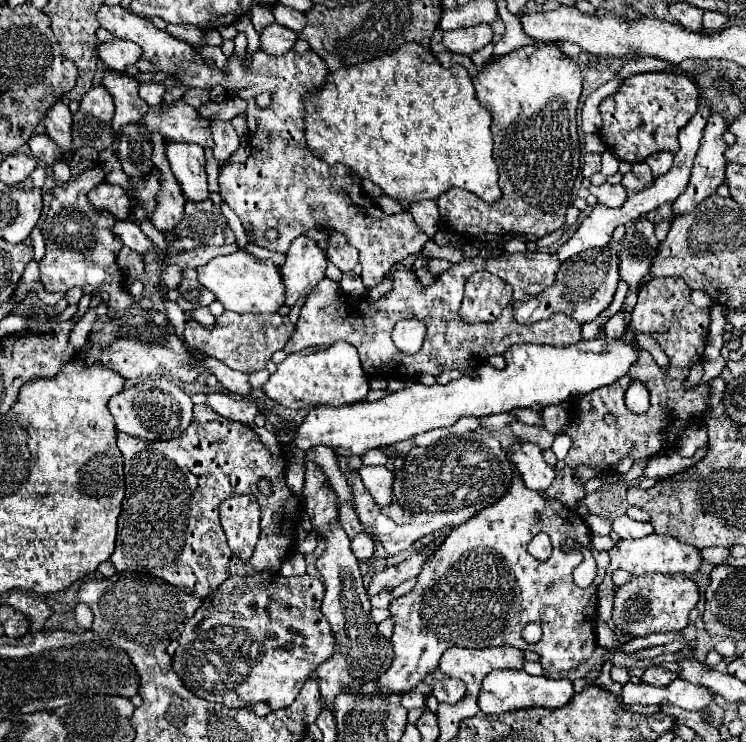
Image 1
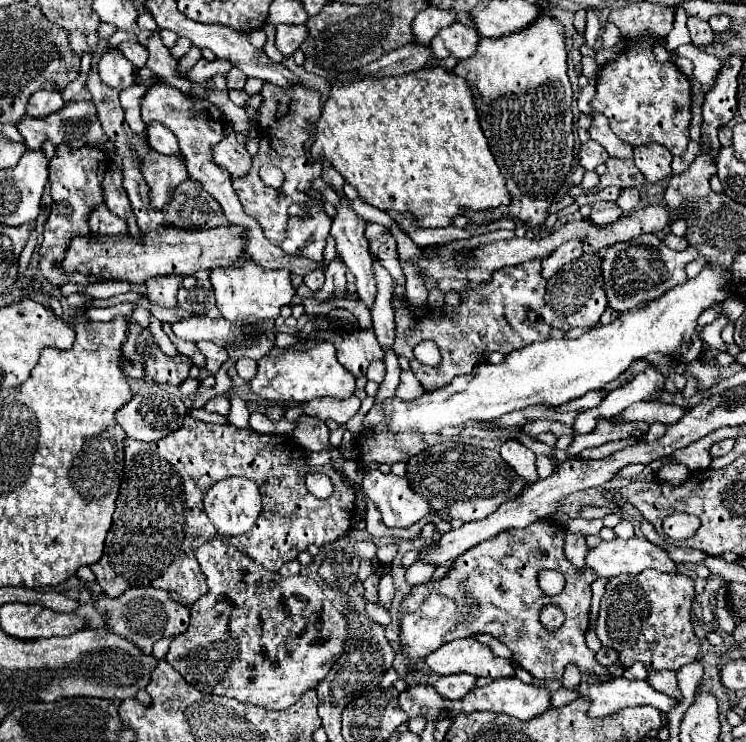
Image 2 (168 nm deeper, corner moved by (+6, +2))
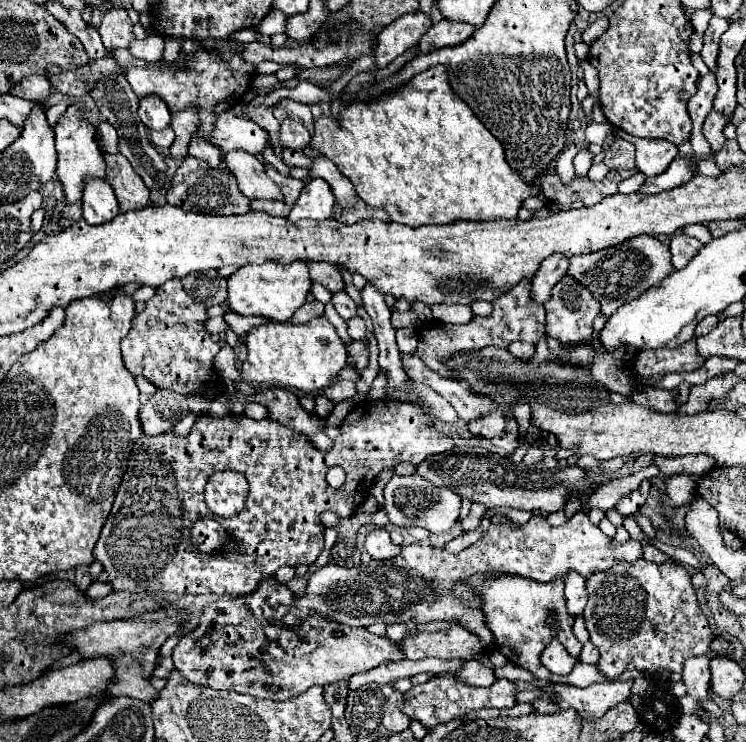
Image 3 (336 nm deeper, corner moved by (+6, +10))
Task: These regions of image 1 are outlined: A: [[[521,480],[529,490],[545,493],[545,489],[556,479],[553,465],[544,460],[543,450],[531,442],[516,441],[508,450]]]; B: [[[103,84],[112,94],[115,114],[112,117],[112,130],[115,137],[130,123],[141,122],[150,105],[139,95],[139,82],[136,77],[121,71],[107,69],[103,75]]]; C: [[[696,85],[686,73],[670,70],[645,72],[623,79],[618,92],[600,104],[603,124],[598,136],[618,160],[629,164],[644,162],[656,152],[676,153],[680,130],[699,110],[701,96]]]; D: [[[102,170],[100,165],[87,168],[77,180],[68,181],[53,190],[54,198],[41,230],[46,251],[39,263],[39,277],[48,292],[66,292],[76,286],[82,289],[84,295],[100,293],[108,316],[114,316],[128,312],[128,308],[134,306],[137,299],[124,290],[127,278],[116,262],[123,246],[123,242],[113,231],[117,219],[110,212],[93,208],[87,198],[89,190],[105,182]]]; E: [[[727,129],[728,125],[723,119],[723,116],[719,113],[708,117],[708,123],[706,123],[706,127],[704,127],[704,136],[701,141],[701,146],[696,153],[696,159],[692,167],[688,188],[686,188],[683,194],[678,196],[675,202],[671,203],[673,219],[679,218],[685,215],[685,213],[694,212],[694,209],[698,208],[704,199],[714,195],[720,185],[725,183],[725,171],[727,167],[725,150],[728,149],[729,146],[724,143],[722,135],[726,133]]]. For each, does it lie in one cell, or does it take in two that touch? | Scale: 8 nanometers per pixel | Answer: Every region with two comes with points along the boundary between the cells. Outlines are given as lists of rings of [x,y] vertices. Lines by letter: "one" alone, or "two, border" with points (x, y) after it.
A: one
B: one
C: one
D: one
E: one

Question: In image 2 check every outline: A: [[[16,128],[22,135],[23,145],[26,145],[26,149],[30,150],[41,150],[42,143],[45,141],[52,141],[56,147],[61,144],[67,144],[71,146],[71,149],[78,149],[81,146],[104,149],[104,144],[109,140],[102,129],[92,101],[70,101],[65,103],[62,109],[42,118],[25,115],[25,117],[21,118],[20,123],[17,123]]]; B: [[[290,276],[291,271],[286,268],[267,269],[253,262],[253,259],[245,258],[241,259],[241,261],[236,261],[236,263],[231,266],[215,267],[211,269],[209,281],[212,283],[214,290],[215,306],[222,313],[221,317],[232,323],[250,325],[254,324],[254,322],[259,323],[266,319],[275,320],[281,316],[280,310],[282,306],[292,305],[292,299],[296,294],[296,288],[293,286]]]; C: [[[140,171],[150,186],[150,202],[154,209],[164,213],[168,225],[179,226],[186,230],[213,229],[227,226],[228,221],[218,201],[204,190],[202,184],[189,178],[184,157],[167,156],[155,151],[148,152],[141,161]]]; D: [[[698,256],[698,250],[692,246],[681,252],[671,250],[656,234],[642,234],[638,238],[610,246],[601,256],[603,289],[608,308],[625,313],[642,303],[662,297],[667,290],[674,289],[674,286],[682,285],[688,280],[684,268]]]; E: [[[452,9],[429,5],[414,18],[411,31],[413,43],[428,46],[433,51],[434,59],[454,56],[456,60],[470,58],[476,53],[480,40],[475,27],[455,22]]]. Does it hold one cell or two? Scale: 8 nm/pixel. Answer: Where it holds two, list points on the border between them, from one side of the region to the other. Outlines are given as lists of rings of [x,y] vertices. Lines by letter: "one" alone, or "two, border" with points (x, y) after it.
A: one
B: one
C: two, border (188, 177), (173, 190), (169, 200), (161, 210)
D: one
E: two, border (455, 22), (446, 25), (428, 45)

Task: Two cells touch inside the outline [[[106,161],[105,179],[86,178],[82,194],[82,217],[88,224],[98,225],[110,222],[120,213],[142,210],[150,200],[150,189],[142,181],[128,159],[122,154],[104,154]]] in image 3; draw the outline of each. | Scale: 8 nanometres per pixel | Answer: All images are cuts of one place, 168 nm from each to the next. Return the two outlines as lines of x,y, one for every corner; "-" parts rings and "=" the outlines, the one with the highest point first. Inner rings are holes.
104,154
105,179
114,189
120,213
142,210
150,200
150,189
122,154
=
86,178
82,194
82,217
88,224
110,222
120,214
114,189
106,179

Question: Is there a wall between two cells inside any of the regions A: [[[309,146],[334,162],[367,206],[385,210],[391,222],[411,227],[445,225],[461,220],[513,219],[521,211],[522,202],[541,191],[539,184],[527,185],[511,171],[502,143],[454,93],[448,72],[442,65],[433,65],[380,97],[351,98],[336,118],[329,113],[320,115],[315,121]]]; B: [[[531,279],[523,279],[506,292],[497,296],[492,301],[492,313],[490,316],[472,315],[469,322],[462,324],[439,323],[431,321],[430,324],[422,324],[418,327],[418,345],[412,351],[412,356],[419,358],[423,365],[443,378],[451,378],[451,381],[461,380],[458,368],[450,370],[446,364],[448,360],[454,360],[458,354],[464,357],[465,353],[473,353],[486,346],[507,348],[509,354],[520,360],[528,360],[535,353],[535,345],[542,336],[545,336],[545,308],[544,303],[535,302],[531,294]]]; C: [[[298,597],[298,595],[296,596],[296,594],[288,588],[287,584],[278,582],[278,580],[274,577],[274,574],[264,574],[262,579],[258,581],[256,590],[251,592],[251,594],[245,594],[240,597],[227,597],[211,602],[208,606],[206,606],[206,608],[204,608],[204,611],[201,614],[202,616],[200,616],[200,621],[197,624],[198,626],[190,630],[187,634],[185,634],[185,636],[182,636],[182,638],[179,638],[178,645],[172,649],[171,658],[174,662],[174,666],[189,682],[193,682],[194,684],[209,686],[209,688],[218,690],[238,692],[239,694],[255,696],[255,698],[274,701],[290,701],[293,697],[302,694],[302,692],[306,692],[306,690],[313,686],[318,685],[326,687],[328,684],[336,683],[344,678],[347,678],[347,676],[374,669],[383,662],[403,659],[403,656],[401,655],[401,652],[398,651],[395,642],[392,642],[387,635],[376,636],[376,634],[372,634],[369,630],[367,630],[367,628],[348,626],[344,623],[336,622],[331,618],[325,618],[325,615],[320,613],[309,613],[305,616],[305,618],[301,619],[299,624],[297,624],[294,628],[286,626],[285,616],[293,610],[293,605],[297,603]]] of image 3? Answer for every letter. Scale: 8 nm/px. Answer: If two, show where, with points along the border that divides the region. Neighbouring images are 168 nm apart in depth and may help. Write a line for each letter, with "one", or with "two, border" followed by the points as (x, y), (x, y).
A: one
B: two, border (534, 345), (515, 340), (507, 347)
C: one

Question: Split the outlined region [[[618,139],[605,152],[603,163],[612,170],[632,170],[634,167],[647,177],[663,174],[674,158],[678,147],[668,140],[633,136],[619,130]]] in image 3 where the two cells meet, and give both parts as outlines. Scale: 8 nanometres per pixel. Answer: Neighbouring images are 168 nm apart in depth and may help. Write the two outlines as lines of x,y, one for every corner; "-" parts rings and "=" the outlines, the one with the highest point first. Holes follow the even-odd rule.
622,130
618,135
635,147
635,168
644,176
663,174
678,157
678,147
668,140
633,136
=
618,137
605,152
603,163
612,170
632,170
635,167
635,147

